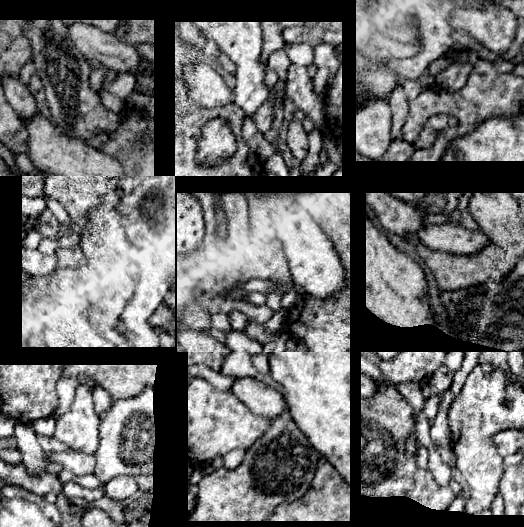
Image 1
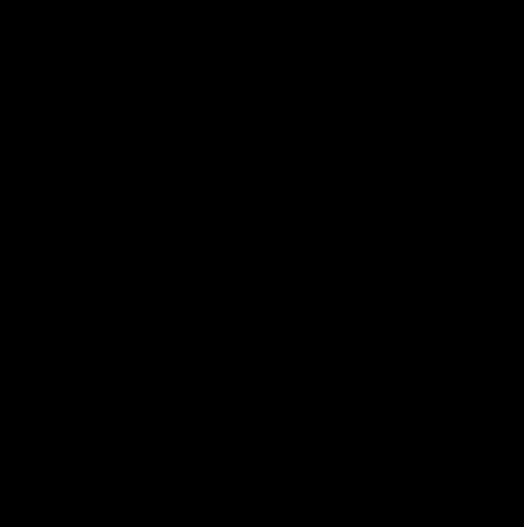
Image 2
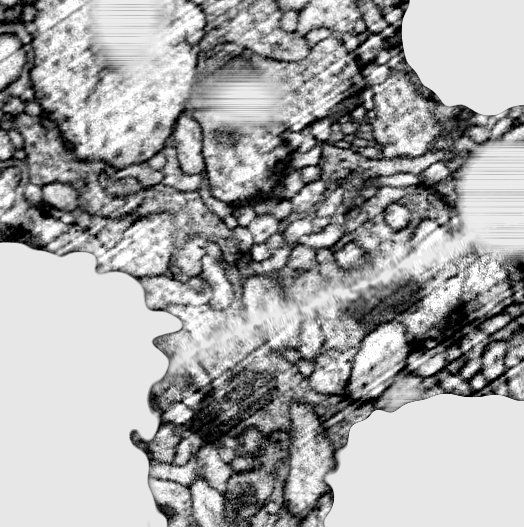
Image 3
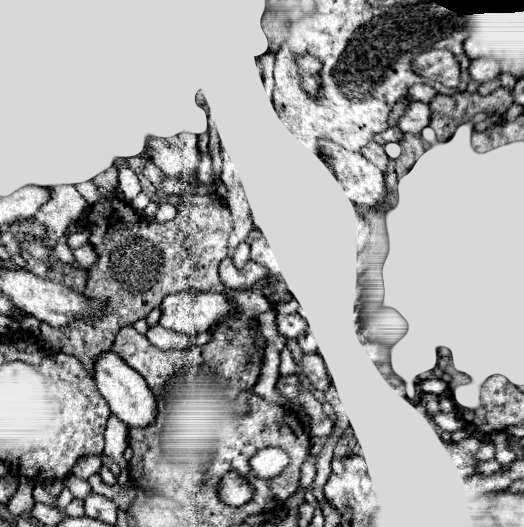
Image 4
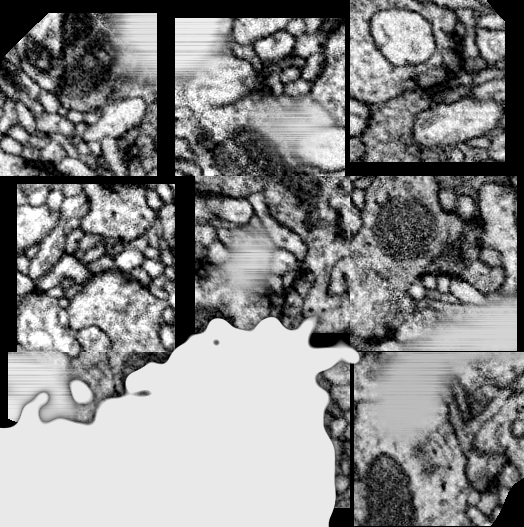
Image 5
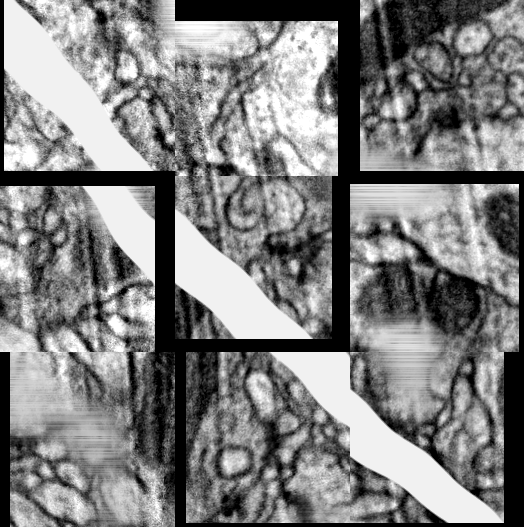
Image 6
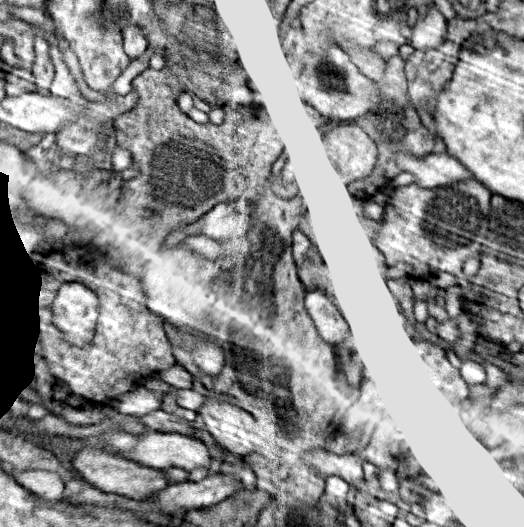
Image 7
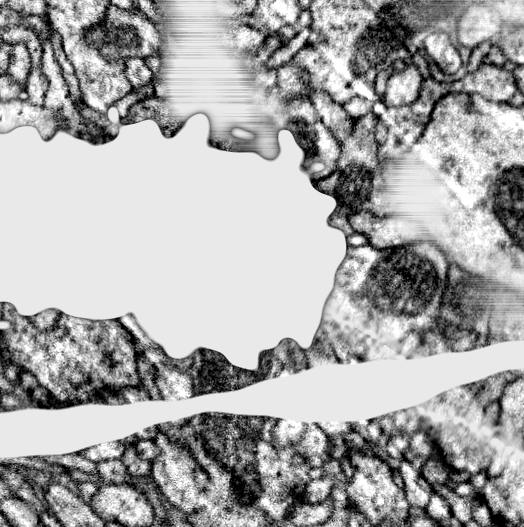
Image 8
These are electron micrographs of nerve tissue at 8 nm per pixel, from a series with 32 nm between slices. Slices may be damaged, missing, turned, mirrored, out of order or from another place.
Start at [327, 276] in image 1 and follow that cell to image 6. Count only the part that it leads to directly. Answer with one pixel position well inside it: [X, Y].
[100, 352]

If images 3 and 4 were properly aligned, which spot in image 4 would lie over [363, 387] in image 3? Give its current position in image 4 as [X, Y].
[111, 374]

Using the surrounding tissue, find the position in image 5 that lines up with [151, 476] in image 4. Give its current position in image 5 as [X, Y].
[253, 108]

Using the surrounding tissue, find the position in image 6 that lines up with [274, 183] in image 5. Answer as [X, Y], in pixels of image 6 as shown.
[213, 378]

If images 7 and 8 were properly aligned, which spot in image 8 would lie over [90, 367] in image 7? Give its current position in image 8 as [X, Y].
[54, 360]

